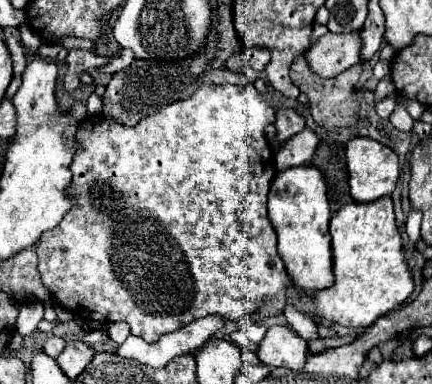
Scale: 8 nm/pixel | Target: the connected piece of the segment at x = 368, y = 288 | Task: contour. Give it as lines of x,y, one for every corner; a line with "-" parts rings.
384,196
370,204
346,204
342,206
330,220
330,234
332,234
332,256
334,256
334,274
336,282
332,288
314,296
318,304
318,316
330,322
338,322
340,326
348,328
368,328
380,316
386,316
390,310
404,304
410,294
414,292
414,278
404,254
404,244
394,220
392,198

